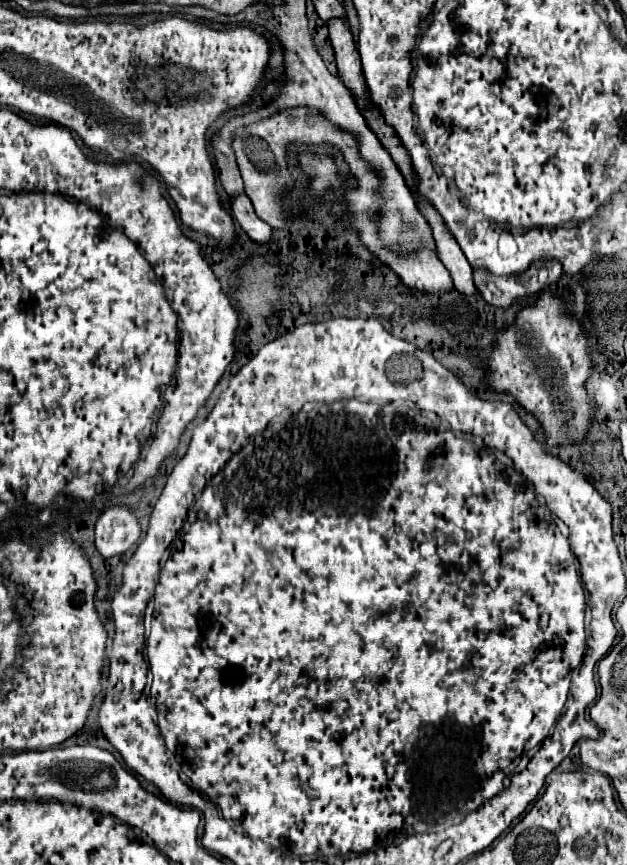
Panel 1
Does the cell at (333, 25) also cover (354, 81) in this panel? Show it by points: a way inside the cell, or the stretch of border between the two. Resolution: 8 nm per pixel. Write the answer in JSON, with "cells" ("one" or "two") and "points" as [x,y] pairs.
{"cells":"one","points":[[342,59]]}

